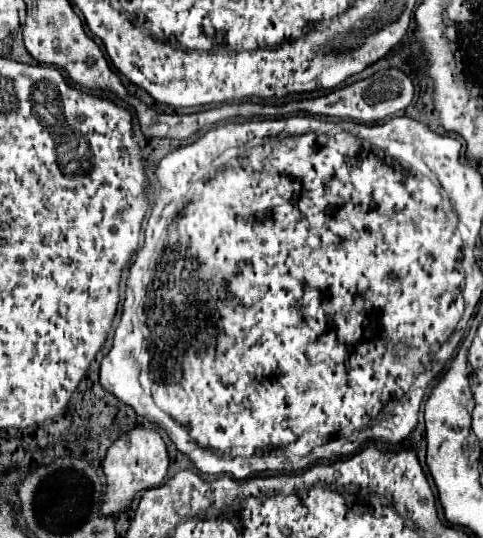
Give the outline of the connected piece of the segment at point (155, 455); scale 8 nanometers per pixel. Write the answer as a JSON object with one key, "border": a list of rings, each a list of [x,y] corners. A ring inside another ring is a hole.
{"border":[[[137,426],[131,432],[121,434],[121,438],[115,440],[113,446],[107,450],[107,456],[103,462],[103,472],[107,476],[107,488],[103,494],[101,512],[105,516],[117,516],[119,512],[127,512],[137,492],[161,486],[165,482],[167,468],[169,468],[167,448],[157,430]]]}

